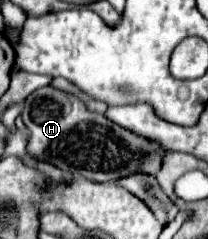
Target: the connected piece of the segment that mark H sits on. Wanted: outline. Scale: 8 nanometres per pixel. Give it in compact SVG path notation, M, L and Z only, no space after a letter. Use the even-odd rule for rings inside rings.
M52 86L38 88L24 100L22 120L30 130L28 152L32 156L92 182L114 182L132 174L156 176L166 154L158 142L114 124L104 114L90 112L80 98Z

